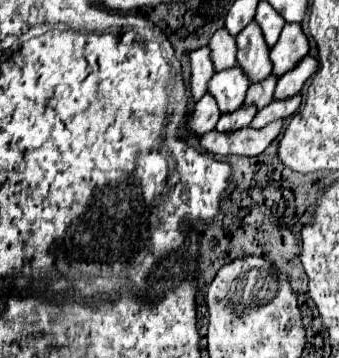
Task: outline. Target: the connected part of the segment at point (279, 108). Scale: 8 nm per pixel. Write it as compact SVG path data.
M293 96L289 100L273 100L269 106L265 106L261 112L257 112L257 116L253 118L251 122L251 128L259 130L263 128L265 124L273 122L273 120L283 120L283 118L289 118L297 112L297 108L301 106L301 96Z

